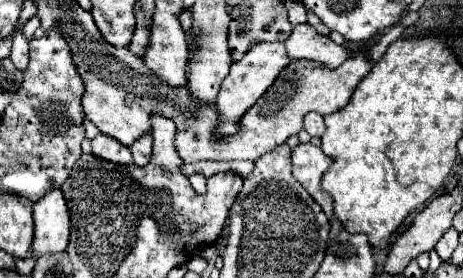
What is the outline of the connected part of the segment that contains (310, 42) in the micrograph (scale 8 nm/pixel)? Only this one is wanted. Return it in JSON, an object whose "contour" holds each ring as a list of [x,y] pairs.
{"contour":[[[308,23],[294,27],[292,39],[286,41],[286,47],[290,59],[312,59],[328,69],[340,67],[352,53],[350,49],[336,45],[332,39],[318,35]]]}

